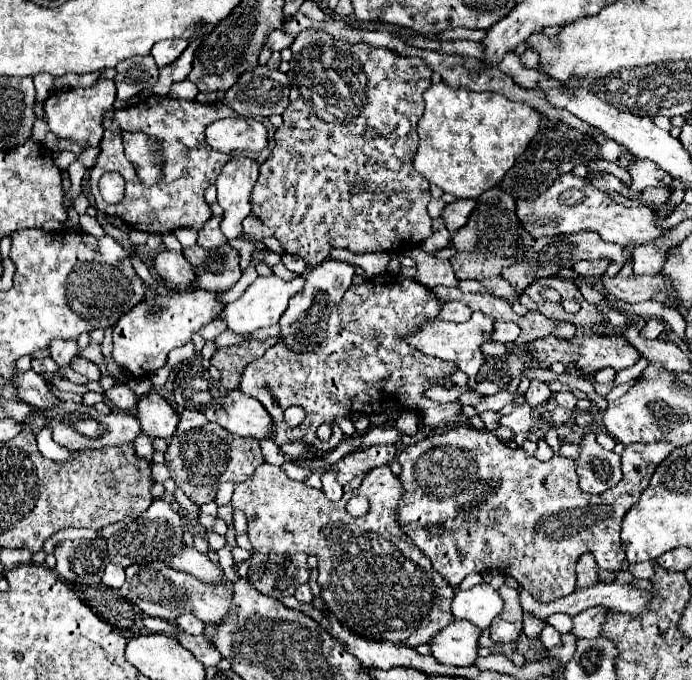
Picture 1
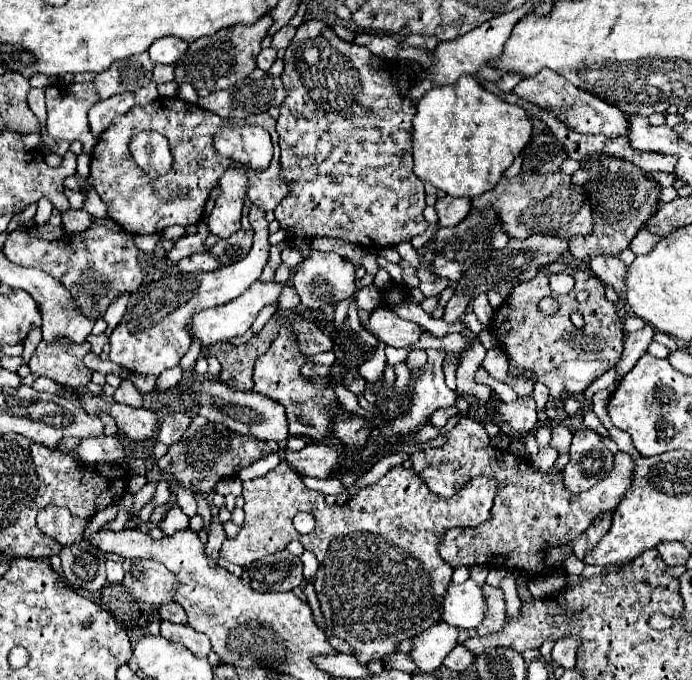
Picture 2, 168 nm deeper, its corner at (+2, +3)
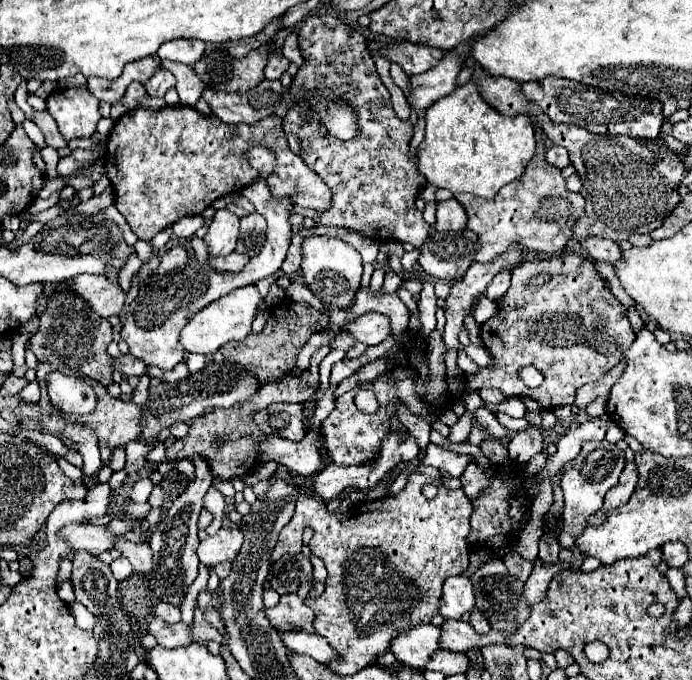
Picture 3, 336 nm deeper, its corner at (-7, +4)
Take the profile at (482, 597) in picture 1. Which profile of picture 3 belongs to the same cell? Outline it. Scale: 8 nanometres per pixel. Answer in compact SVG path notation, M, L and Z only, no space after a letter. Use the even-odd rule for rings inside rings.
M466 575L448 577L442 585L440 609L438 613L444 619L460 619L462 613L474 609L474 591Z

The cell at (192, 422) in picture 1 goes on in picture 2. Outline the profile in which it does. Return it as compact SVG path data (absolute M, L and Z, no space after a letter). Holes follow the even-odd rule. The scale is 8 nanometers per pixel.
M171 412L169 416L165 416L165 420L159 428L157 440L167 446L175 444L181 438L181 434L189 428L189 422L191 422L191 416L187 416L185 412Z

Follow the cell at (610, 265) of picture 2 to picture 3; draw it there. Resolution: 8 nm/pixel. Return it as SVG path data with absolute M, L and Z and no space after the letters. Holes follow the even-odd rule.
M586 237L580 241L580 245L588 251L588 255L592 259L600 259L600 261L608 261L608 263L616 263L620 261L620 247L618 243L610 241L610 239L604 239L604 237Z

